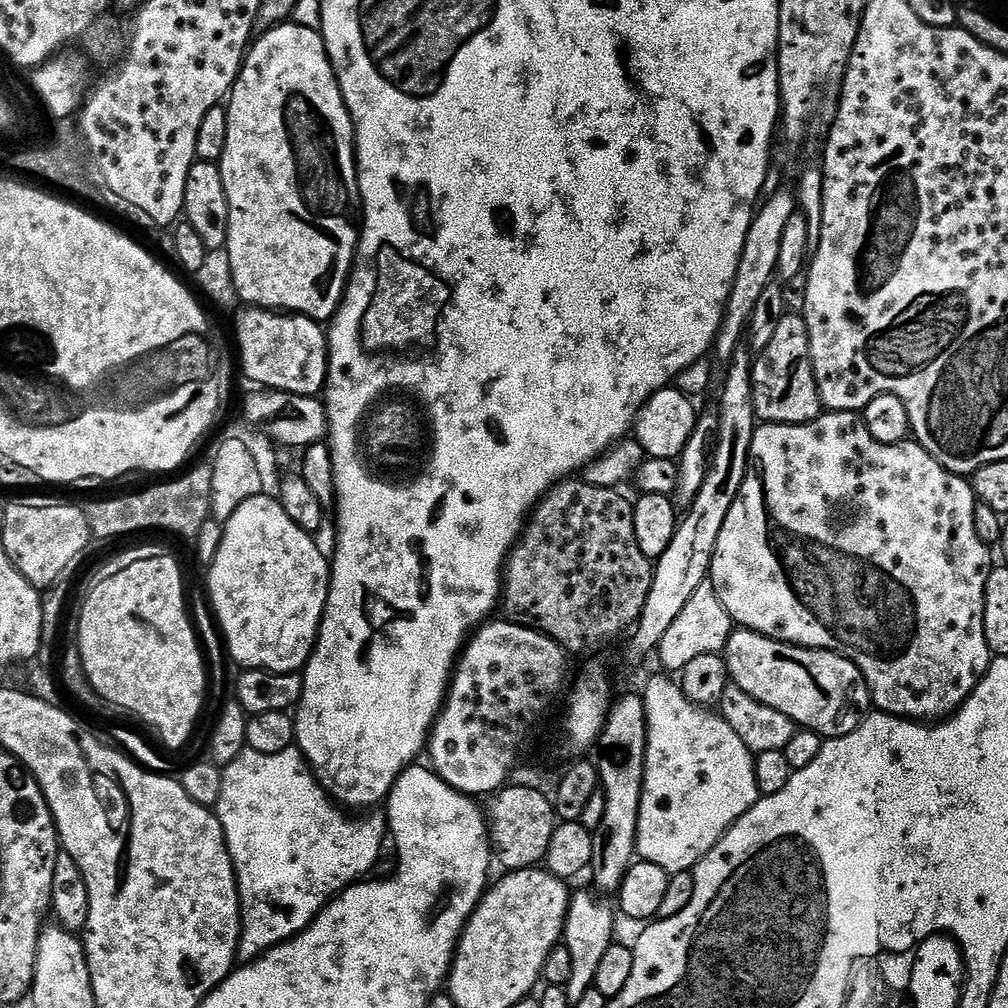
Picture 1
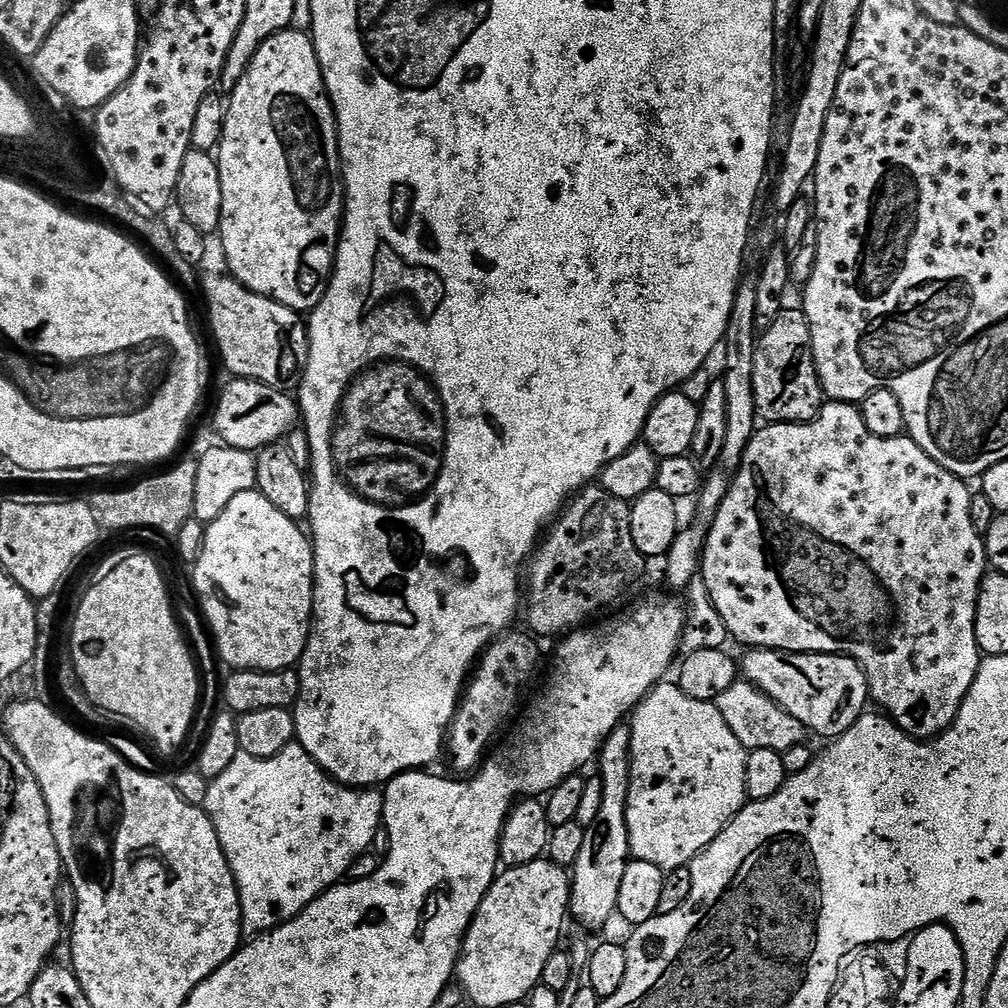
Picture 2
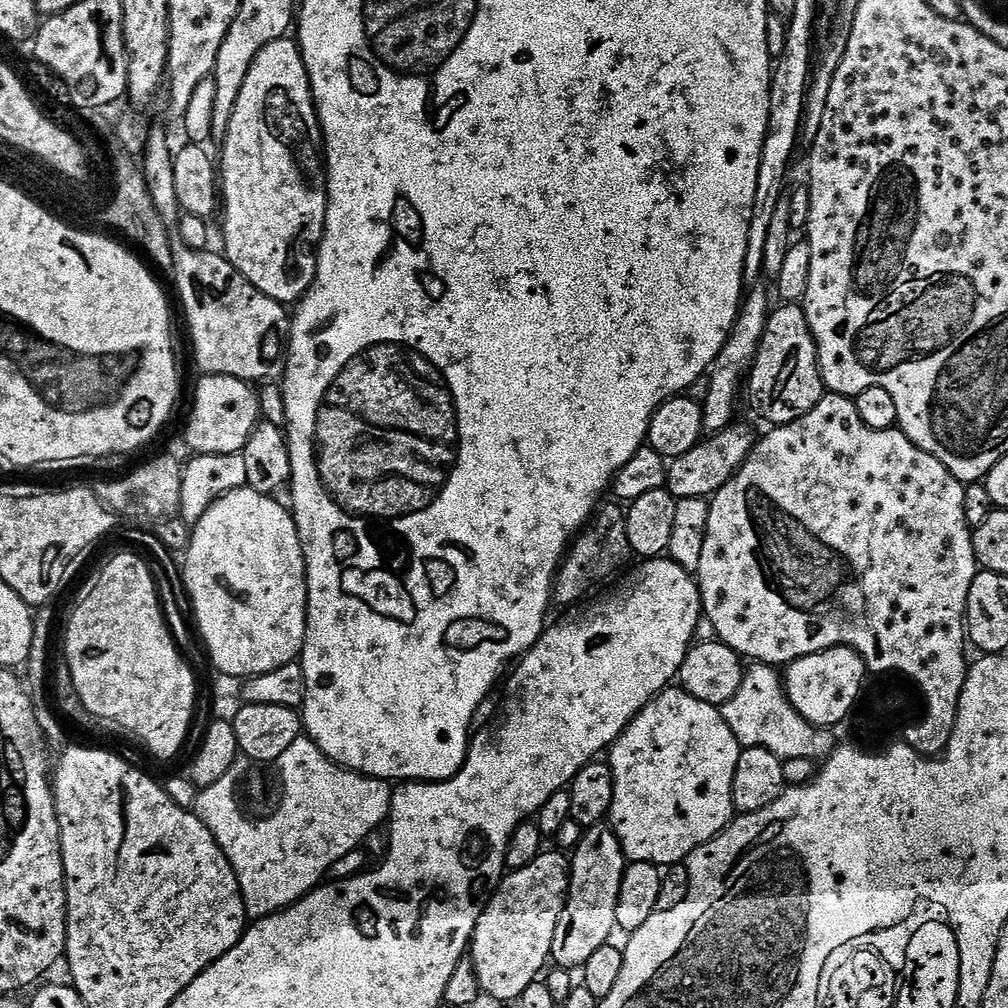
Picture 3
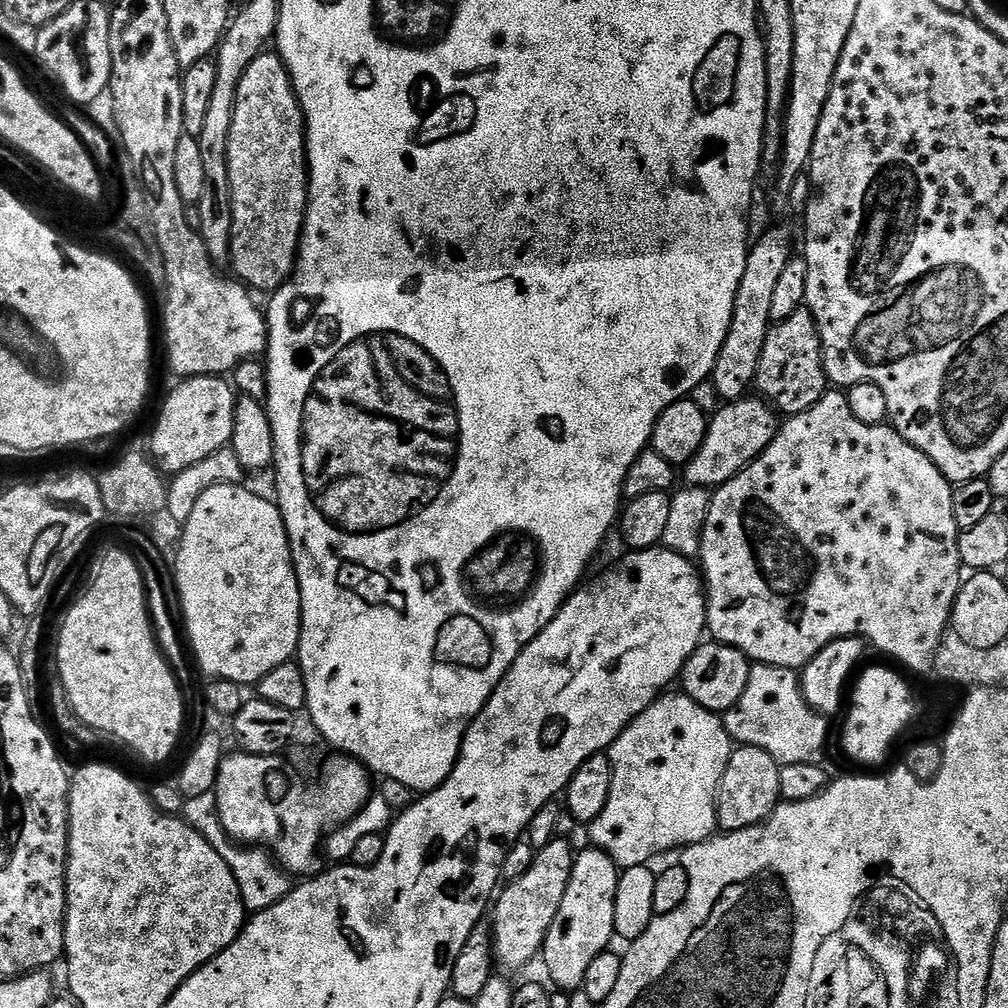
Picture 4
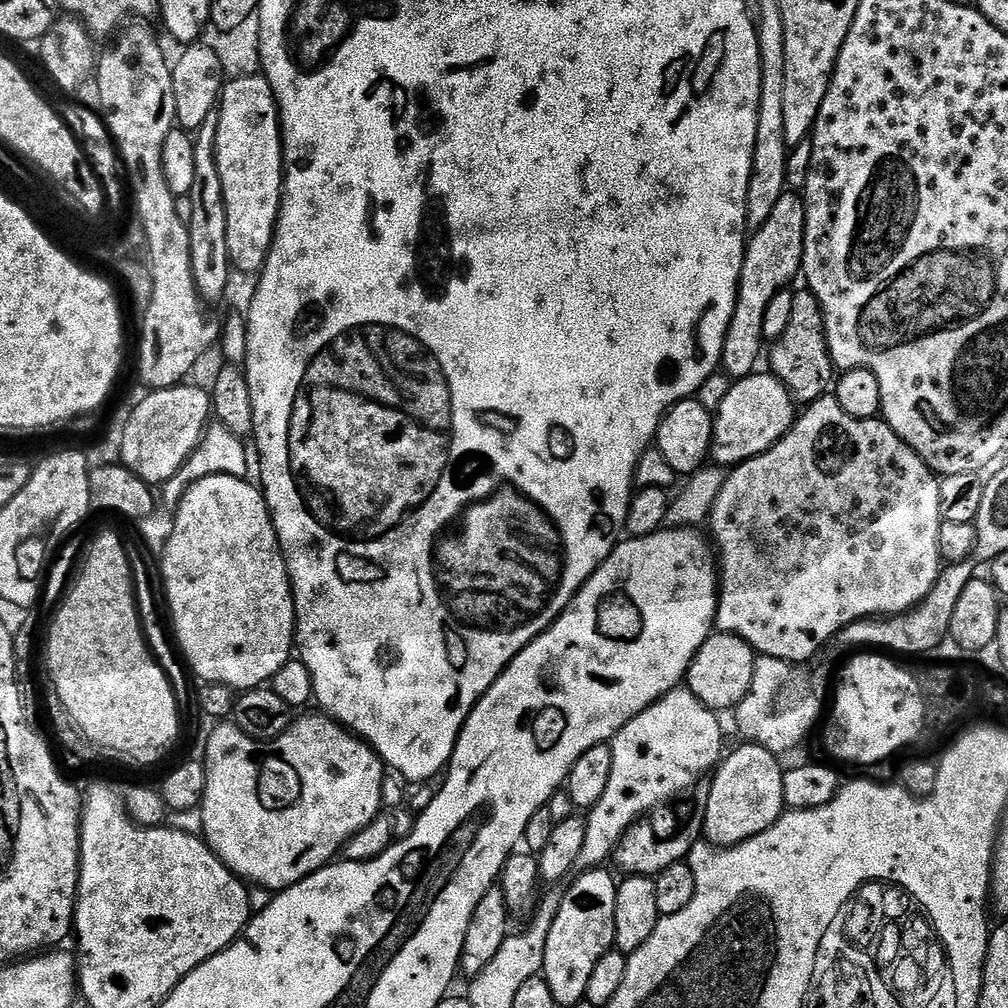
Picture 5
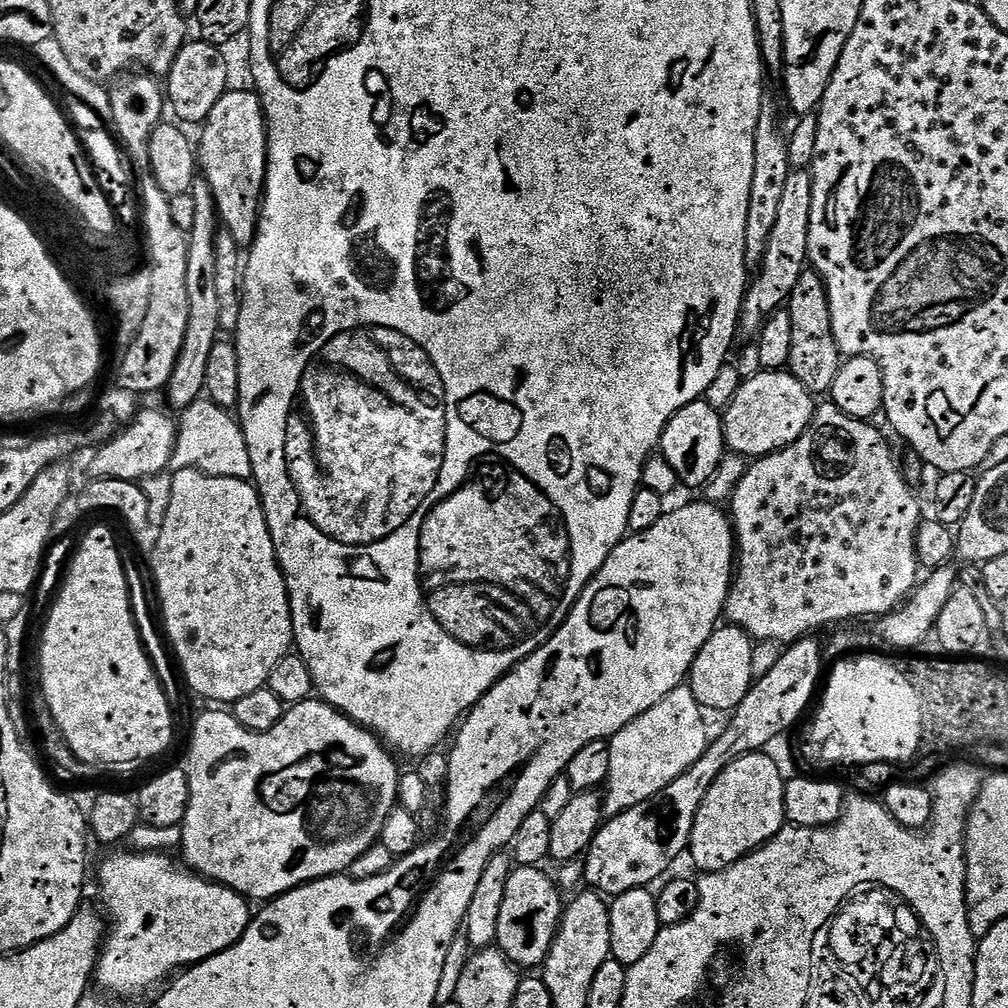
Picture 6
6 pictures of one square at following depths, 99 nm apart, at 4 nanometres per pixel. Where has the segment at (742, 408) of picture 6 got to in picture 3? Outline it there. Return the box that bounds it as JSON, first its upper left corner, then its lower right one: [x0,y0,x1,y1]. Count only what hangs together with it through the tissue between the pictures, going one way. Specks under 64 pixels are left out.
[667,422,757,501]

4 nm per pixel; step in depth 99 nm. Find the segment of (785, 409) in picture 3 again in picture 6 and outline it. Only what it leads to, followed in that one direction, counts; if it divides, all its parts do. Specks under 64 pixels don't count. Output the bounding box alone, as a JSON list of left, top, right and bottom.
[786,270,842,394]

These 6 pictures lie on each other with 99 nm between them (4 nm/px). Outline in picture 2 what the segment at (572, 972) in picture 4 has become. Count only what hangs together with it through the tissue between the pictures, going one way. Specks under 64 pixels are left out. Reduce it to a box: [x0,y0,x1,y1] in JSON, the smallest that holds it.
[570,727,632,929]

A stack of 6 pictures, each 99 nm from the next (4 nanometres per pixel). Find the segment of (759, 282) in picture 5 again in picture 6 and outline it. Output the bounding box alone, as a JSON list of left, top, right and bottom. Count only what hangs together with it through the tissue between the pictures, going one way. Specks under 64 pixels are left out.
[738,169,813,341]

